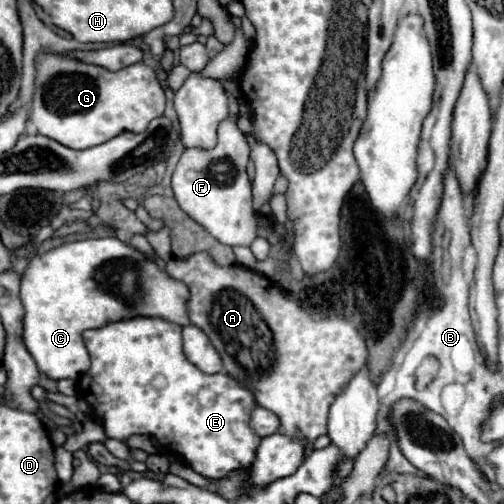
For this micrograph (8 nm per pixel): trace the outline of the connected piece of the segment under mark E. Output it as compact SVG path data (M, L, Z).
M130 318L130 320L120 320L120 322L112 322L104 328L96 328L96 330L86 330L84 332L84 344L90 352L90 358L92 358L92 368L90 368L90 384L88 384L88 398L84 396L84 400L90 404L96 420L104 426L104 432L108 438L116 438L120 442L126 442L132 434L142 434L142 436L150 436L154 438L160 448L164 450L170 450L174 452L176 456L180 456L194 472L198 472L200 476L204 478L212 478L212 480L220 480L220 478L226 478L230 472L234 470L246 470L252 466L252 462L256 460L256 450L260 446L260 436L250 428L250 416L252 416L252 410L256 408L256 400L254 400L254 394L252 390L248 390L246 386L240 386L240 382L236 382L230 374L204 374L202 370L198 370L186 356L184 356L184 350L182 350L182 328L168 322L168 320L162 320L162 318Z

